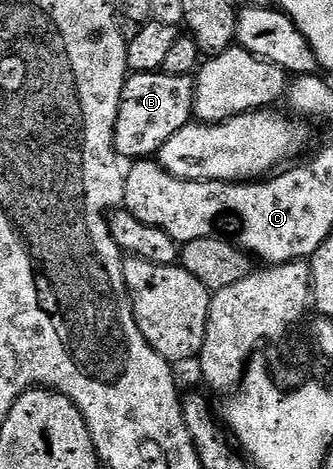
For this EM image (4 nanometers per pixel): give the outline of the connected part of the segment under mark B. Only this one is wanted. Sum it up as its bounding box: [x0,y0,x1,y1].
[115,71,194,161]

